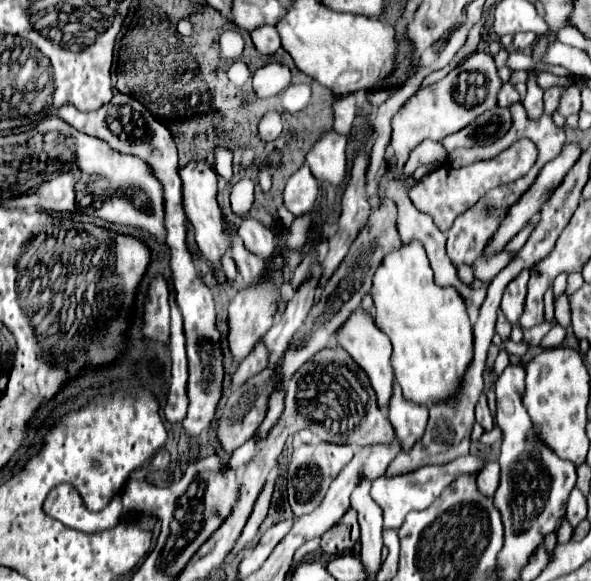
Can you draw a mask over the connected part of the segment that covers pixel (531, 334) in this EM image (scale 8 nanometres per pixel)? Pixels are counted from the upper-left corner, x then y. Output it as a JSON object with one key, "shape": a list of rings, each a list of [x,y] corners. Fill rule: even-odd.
{"shape":[[[552,319],[552,321],[542,321],[540,325],[536,325],[536,327],[532,327],[532,329],[528,329],[526,333],[524,333],[524,339],[526,341],[530,341],[530,345],[532,347],[536,347],[540,341],[542,341],[542,337],[552,329],[556,325],[556,319]]]}

